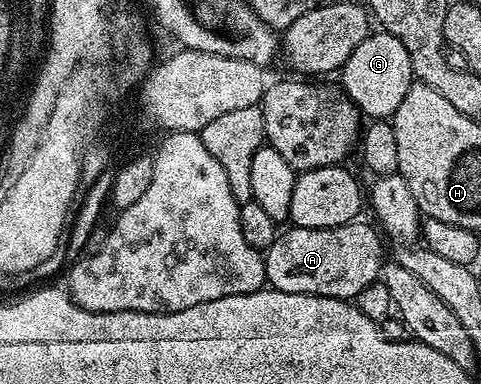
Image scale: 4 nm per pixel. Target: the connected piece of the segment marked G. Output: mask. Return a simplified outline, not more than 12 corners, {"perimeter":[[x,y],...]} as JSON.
{"perimeter":[[384,32],[347,56],[340,89],[389,120],[415,81],[407,48]]}

